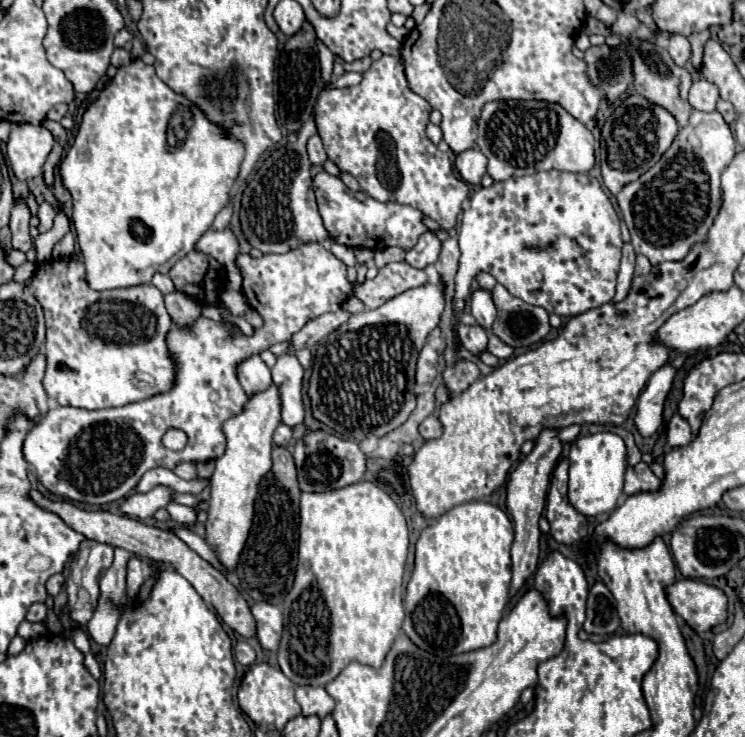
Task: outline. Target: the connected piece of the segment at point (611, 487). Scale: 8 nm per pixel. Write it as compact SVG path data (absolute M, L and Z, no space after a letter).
M598 432L592 436L576 438L568 452L570 458L570 480L568 480L568 502L584 516L610 514L618 506L624 484L626 468L626 446L624 440L612 432Z

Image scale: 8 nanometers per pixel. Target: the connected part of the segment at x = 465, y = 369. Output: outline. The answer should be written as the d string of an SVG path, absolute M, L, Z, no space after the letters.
M458 360L454 366L448 366L444 372L446 386L450 388L452 394L464 392L478 376L480 376L478 366L474 362L468 362L468 360Z

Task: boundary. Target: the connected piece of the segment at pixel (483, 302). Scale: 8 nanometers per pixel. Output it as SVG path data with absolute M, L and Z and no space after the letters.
M476 290L476 292L472 292L470 312L472 312L472 316L476 318L476 322L478 322L486 332L490 332L490 328L492 328L492 324L494 324L494 318L496 318L496 308L494 308L494 304L492 304L490 292L486 292L486 290Z

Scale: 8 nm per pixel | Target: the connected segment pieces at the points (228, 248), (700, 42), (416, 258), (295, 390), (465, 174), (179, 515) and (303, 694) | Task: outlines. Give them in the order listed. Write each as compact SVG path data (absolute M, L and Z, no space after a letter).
M208 230L202 234L202 238L194 246L196 252L208 254L214 260L218 260L224 266L224 272L228 276L228 288L240 290L242 288L242 276L238 268L234 266L234 258L238 254L238 240L232 234L232 230Z
M704 30L704 32L698 32L698 34L692 34L688 36L690 44L692 44L692 66L696 70L700 70L702 66L702 56L704 56L704 44L708 42L710 38L710 30Z
M424 232L418 240L418 244L408 252L406 260L410 266L414 268L426 268L428 264L434 264L438 260L438 254L440 254L440 248L442 248L442 242L440 238L434 234L434 232Z
M294 354L278 356L272 368L272 382L280 392L282 402L282 422L286 426L296 426L304 420L302 404L302 382L304 368Z
M470 148L456 156L454 166L466 184L478 186L482 176L486 174L486 156L478 148Z
M170 502L166 506L170 518L178 524L184 524L184 526L192 526L196 524L196 512L192 512L190 506L182 506L182 504L176 504L176 502Z
M296 688L296 700L304 716L318 716L320 720L334 712L334 700L324 688Z

